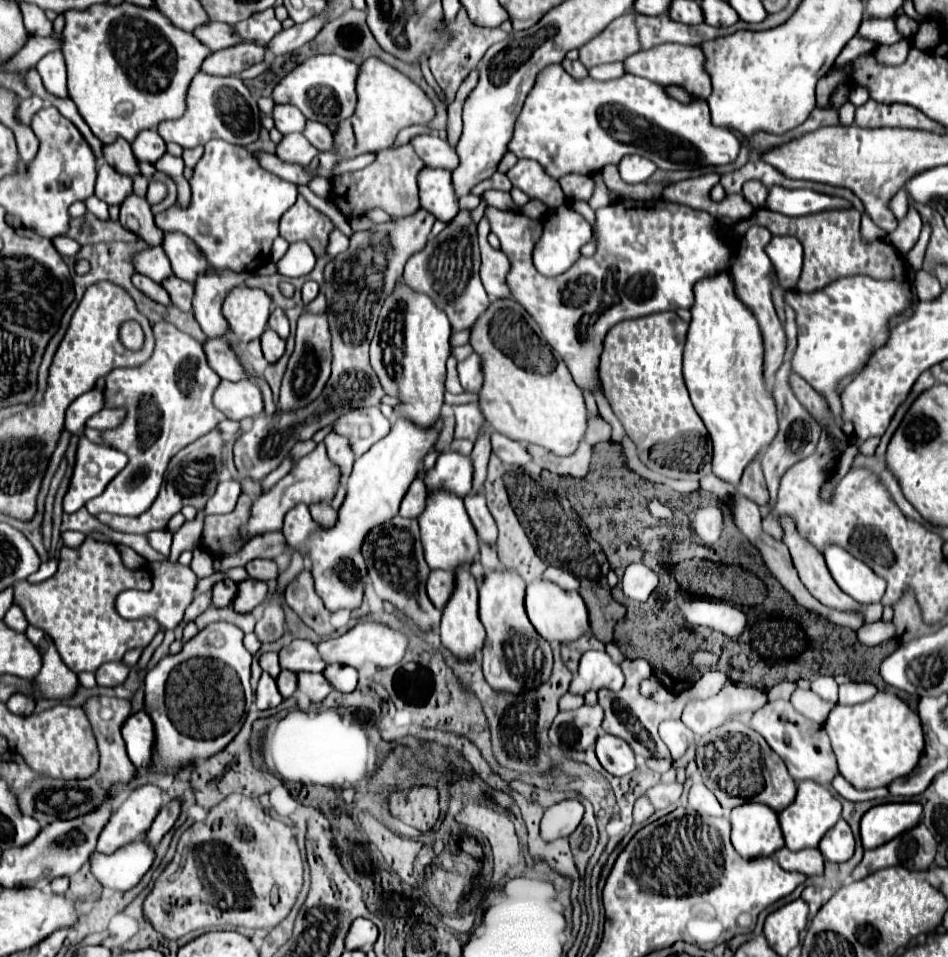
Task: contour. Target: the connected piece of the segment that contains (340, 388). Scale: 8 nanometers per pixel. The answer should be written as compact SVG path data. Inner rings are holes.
M419 209L413 215L393 217L387 223L375 223L367 231L355 231L349 237L349 249L325 265L325 313L329 321L333 353L331 377L323 393L307 407L295 413L277 411L273 417L259 415L253 419L251 429L237 439L233 449L235 467L241 477L249 477L253 481L265 479L273 469L279 467L297 441L311 439L319 429L329 427L341 413L345 413L345 409L379 405L379 399L385 393L369 363L369 343L373 339L383 301L393 293L395 283L403 275L407 259L425 247L433 223L435 217L425 209ZM379 267L385 267L385 271Z

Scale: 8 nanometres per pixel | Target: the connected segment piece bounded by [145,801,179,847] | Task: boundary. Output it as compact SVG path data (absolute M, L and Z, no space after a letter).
M169 801L169 803L159 811L159 815L155 817L151 829L145 833L147 845L149 845L149 847L155 847L155 845L161 841L161 837L173 827L173 823L177 821L177 817L179 817L179 801Z

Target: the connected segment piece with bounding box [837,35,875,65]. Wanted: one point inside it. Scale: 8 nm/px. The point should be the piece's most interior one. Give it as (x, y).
(858, 45)

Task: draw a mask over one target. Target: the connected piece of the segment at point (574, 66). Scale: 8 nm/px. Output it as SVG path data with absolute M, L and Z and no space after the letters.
M563 59L561 61L561 65L563 65L563 69L571 75L571 77L575 77L575 79L583 79L583 77L587 77L589 75L589 71L585 69L585 65L577 59L577 61L569 61L569 59Z

